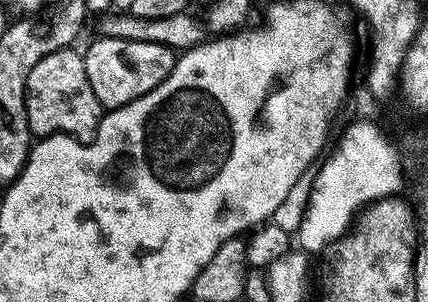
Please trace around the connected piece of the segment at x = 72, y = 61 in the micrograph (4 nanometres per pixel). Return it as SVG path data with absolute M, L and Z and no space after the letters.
M73 47L47 53L27 77L25 86L25 108L29 118L29 129L34 136L70 135L80 143L92 143L97 136L97 126L101 123L103 108L91 81L87 81L85 56Z

